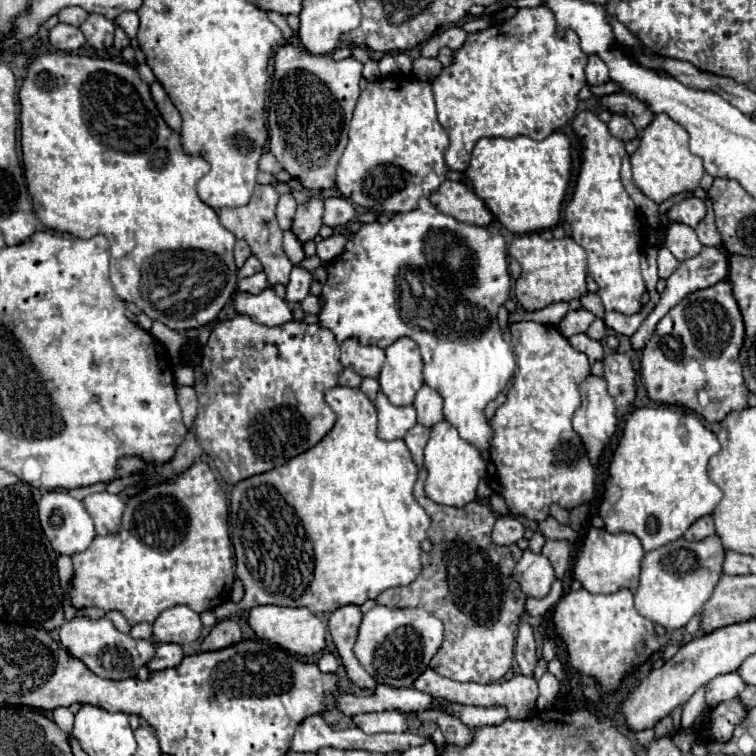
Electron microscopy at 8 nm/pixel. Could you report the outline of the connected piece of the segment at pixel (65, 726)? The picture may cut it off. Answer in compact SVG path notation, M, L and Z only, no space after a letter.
M56 708L54 710L54 722L58 724L60 730L64 730L66 734L70 734L72 726L74 726L74 714L68 708Z

